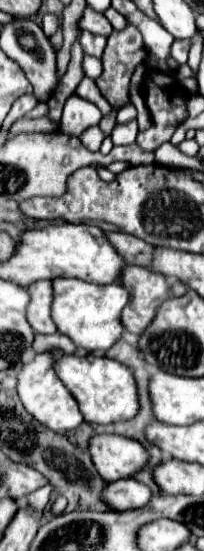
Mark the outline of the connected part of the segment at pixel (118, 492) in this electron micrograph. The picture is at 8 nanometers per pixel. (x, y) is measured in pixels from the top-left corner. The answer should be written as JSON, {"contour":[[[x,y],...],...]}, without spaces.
{"contour":[[[134,478],[112,482],[104,490],[104,502],[110,508],[120,510],[120,512],[146,506],[150,500],[152,500],[152,490]]]}

